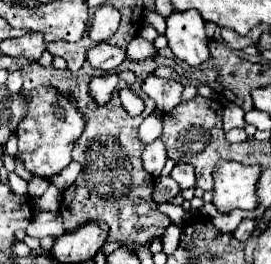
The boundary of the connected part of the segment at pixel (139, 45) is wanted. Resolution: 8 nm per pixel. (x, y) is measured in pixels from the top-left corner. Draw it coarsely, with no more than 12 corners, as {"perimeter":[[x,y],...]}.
{"perimeter":[[139,35],[127,47],[127,59],[143,61],[155,55],[153,43]]}

